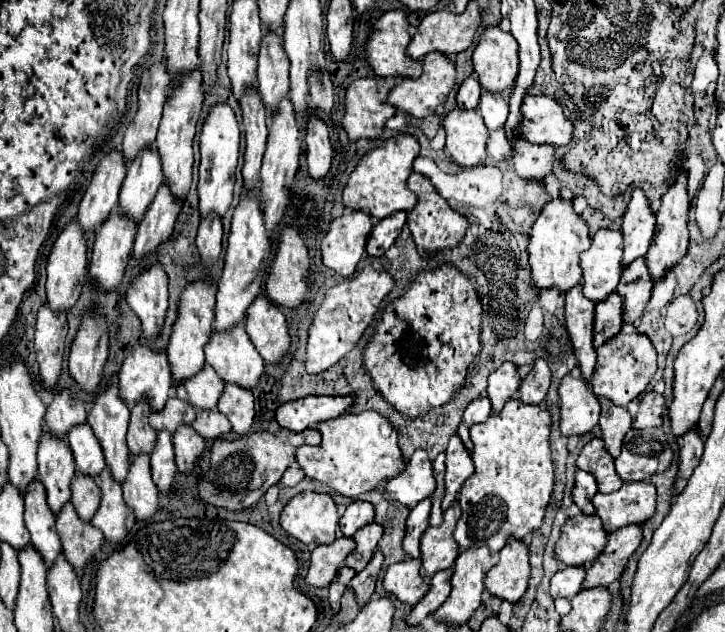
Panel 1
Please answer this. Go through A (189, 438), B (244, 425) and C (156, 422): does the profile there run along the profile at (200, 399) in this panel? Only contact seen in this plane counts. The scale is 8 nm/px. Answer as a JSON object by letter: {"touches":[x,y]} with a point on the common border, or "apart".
{"A":"apart","B":{"touches":[220,395]},"C":{"touches":[186,402]}}

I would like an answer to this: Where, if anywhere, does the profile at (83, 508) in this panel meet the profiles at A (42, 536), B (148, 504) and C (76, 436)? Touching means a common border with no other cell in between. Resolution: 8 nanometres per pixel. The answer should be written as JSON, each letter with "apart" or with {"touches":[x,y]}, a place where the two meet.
{"A":"apart","B":"apart","C":{"touches":[86,475]}}

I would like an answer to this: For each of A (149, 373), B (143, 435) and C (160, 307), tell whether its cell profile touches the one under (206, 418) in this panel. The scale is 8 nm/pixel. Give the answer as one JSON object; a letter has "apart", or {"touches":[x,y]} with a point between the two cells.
{"A":"apart","B":"apart","C":"apart"}

